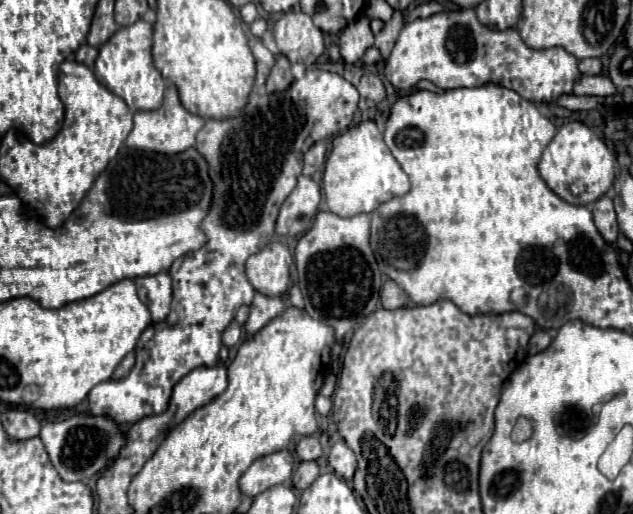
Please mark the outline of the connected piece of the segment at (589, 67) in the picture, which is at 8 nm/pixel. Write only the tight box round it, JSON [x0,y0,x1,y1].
[580,59,602,75]

